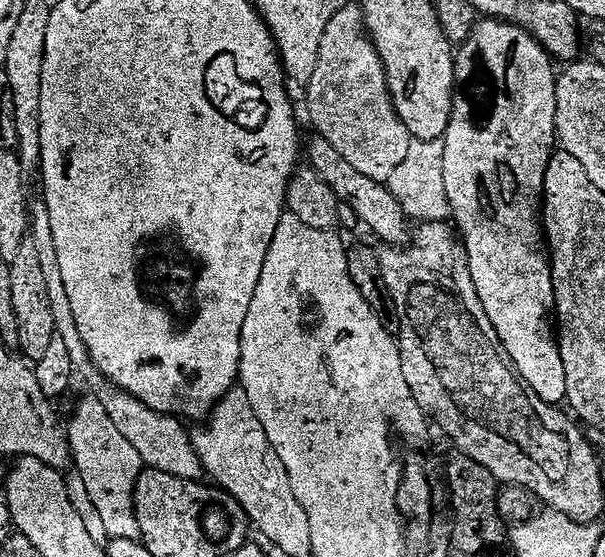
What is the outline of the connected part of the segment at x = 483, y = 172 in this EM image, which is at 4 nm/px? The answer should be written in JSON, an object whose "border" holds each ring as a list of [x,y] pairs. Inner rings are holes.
{"border":[[[483,17],[475,22],[474,31],[470,33],[469,38],[465,42],[457,47],[454,54],[454,81],[456,85],[452,91],[450,119],[446,125],[446,132],[442,135],[440,141],[442,144],[444,192],[450,205],[452,222],[460,235],[460,245],[466,256],[466,268],[472,278],[476,296],[484,308],[487,320],[490,322],[493,337],[500,343],[505,357],[516,371],[519,379],[528,387],[529,393],[539,402],[558,404],[566,397],[566,385],[564,384],[564,368],[558,355],[556,338],[552,333],[551,323],[550,326],[546,323],[546,313],[549,315],[552,310],[554,289],[550,280],[550,268],[548,265],[548,254],[544,249],[544,238],[540,233],[542,181],[544,180],[546,165],[552,153],[550,145],[555,145],[556,142],[556,131],[554,128],[554,113],[556,112],[554,79],[556,70],[553,70],[550,65],[552,65],[550,55],[546,53],[546,49],[528,31],[522,30],[518,26],[513,26],[511,22],[499,22],[496,18]]]}

